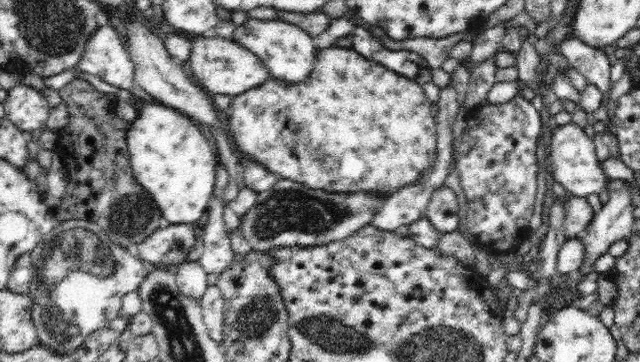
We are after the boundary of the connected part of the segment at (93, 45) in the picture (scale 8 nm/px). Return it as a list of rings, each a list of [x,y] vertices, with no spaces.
[[[111,25],[99,26],[97,31],[88,39],[85,46],[83,55],[79,60],[79,63],[71,69],[66,69],[57,75],[54,79],[44,77],[40,80],[40,87],[44,85],[47,89],[59,90],[63,88],[71,80],[77,79],[80,73],[89,73],[104,82],[108,82],[109,85],[114,85],[120,90],[137,91],[135,85],[135,68],[133,60],[131,59],[129,49],[123,44],[123,39],[120,37],[120,33],[115,30]]]

